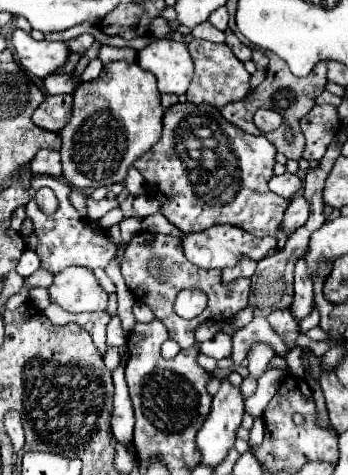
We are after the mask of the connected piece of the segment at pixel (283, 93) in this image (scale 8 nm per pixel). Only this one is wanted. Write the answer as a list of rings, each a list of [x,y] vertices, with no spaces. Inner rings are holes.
[[[266,53],[266,57],[270,59],[270,65],[268,65],[268,69],[266,69],[268,75],[266,75],[264,83],[258,85],[258,87],[248,95],[248,103],[246,103],[244,107],[236,107],[236,103],[228,103],[228,105],[224,105],[224,107],[220,109],[222,117],[224,117],[228,123],[240,127],[242,131],[246,131],[246,133],[250,133],[250,135],[260,135],[260,129],[254,127],[252,115],[254,115],[258,109],[262,109],[262,107],[264,107],[264,109],[274,109],[274,111],[282,113],[282,115],[286,117],[286,123],[288,123],[290,127],[298,129],[298,119],[300,119],[302,115],[306,115],[306,113],[314,107],[314,99],[324,91],[324,85],[326,85],[326,81],[328,81],[328,79],[326,79],[326,63],[324,63],[324,61],[320,61],[320,63],[312,69],[310,75],[306,75],[306,77],[294,77],[294,75],[290,73],[286,61],[282,61],[282,59],[276,57],[276,55],[272,57],[272,53]]]

